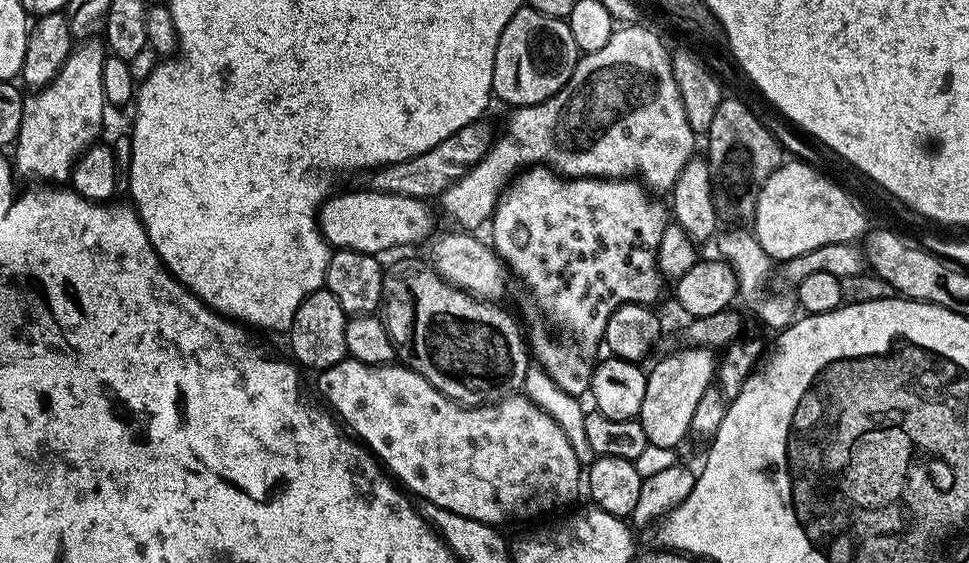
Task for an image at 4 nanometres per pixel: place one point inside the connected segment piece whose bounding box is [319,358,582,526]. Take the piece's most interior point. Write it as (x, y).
(510, 460)

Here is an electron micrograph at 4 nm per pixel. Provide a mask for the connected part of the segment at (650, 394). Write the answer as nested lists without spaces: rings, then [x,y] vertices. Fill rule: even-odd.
[[[683,347],[662,357],[650,368],[646,398],[642,398],[642,410],[638,417],[642,430],[646,430],[649,444],[675,450],[680,448],[684,435],[687,437],[692,431],[690,418],[694,418],[694,410],[698,407],[702,394],[713,387],[718,363],[717,357],[707,348]]]

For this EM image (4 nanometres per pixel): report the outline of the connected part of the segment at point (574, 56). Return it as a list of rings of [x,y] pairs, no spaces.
[[[521,6],[514,18],[502,30],[502,38],[498,42],[498,50],[494,58],[494,74],[492,75],[492,90],[495,99],[501,100],[507,106],[523,106],[525,104],[541,104],[543,100],[549,100],[574,74],[576,64],[581,58],[581,50],[574,42],[574,34],[570,34],[570,26],[567,20],[558,18],[546,18],[546,14],[538,14],[538,10]]]

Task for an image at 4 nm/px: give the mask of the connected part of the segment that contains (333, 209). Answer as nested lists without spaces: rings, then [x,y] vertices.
[[[363,191],[333,194],[320,205],[320,232],[333,249],[381,254],[407,244],[423,245],[433,235],[436,220],[425,201],[402,194]]]

